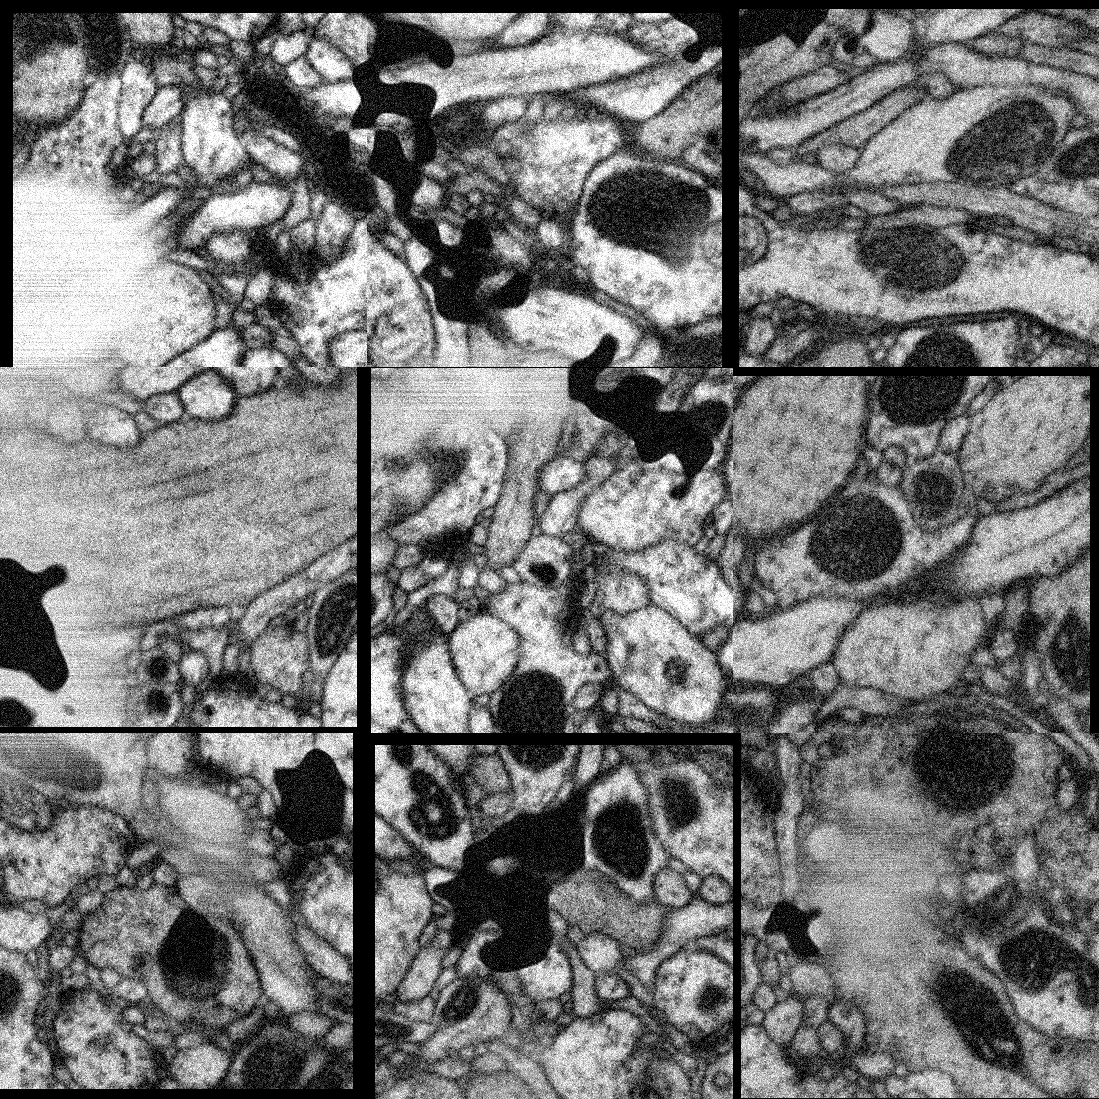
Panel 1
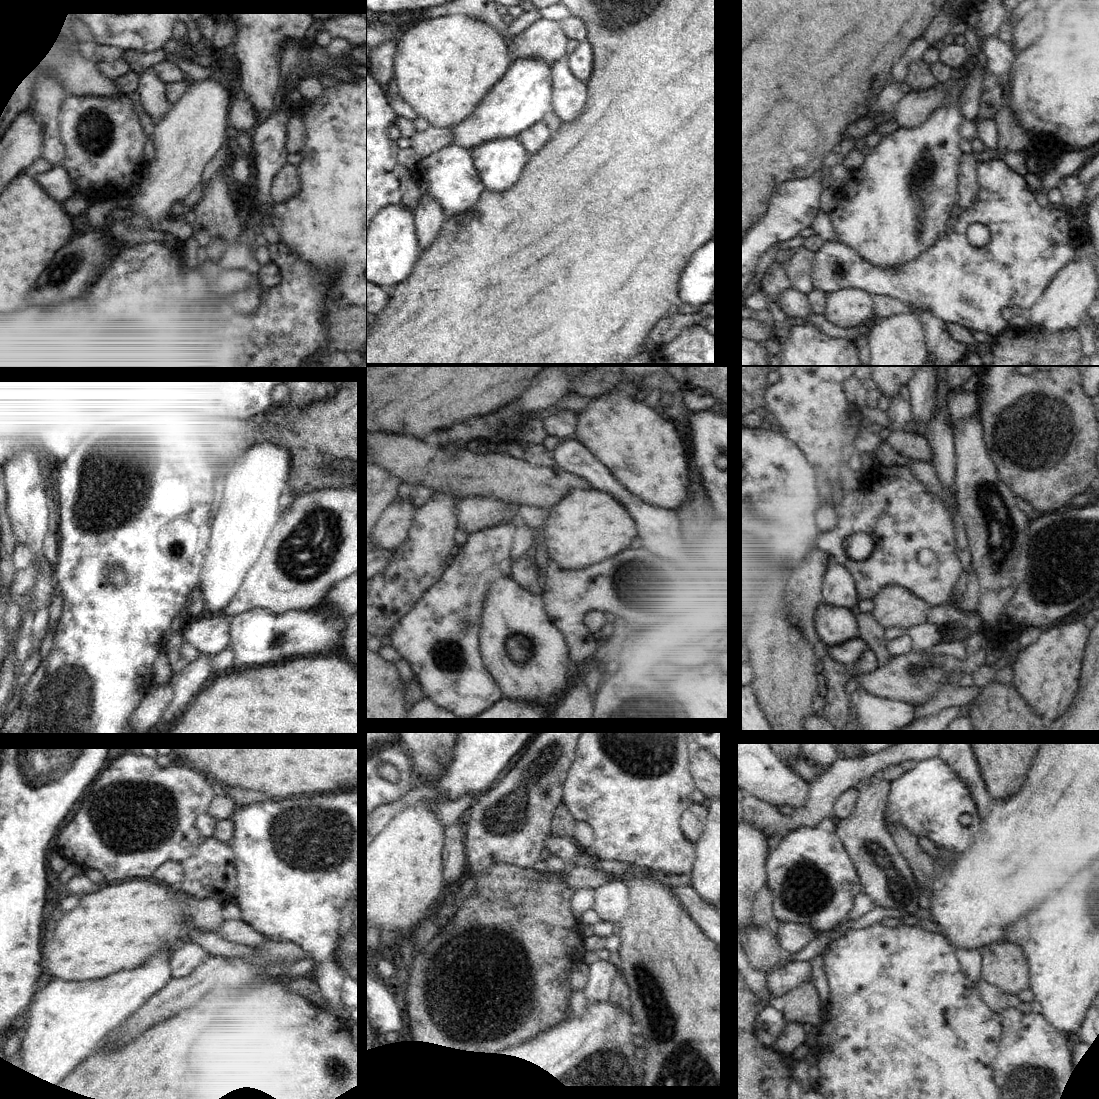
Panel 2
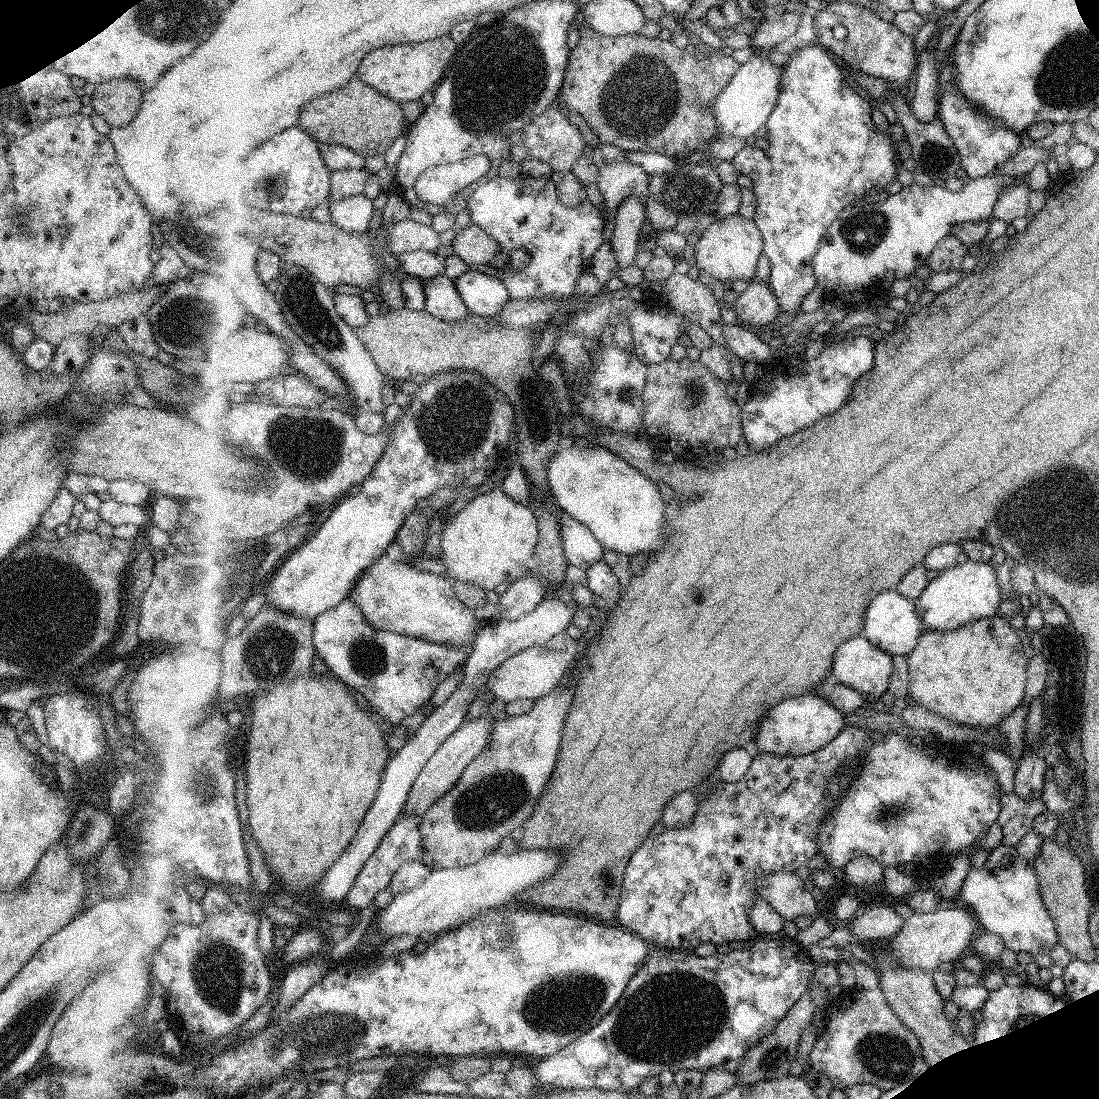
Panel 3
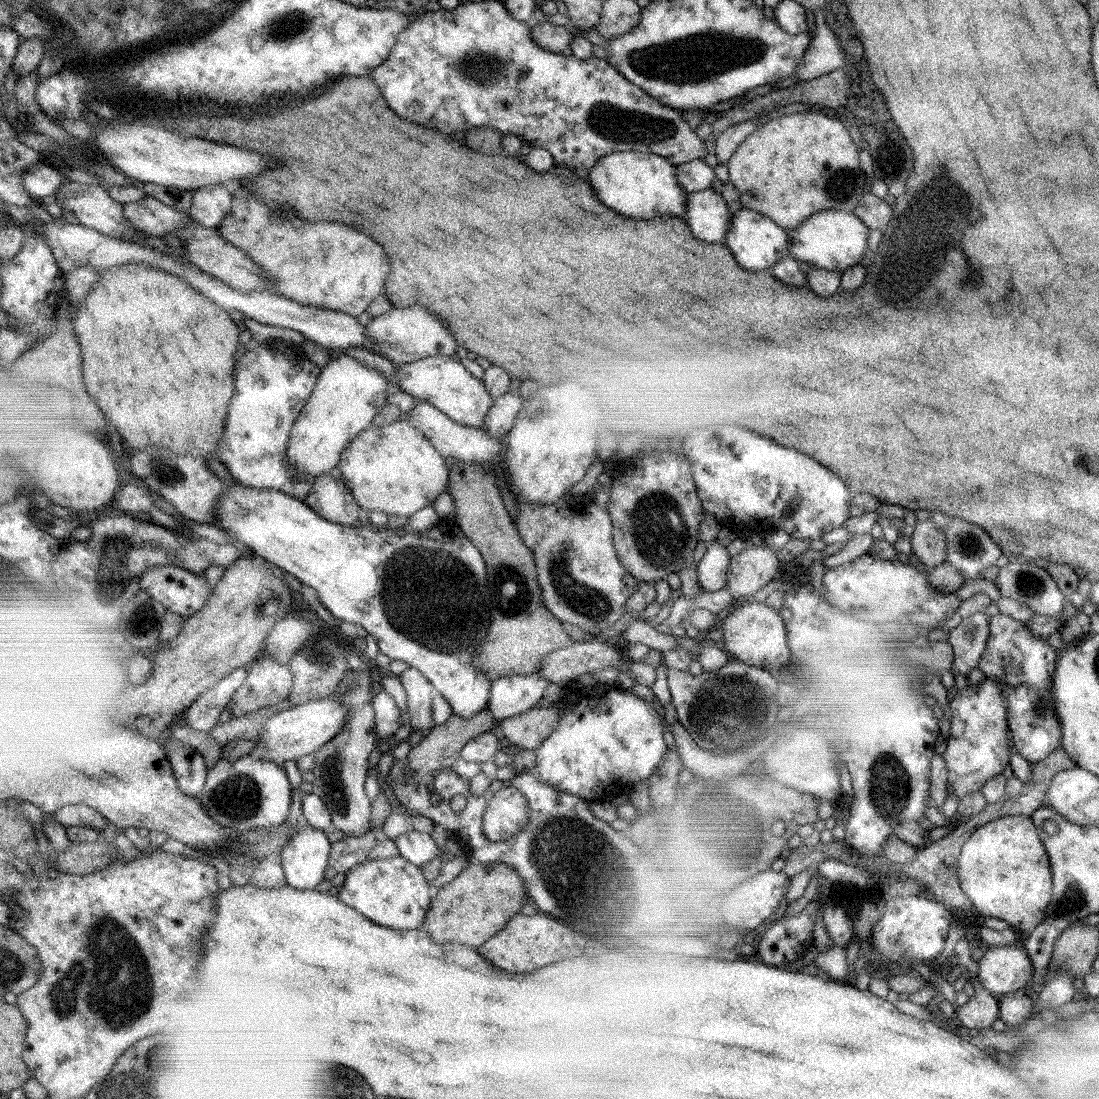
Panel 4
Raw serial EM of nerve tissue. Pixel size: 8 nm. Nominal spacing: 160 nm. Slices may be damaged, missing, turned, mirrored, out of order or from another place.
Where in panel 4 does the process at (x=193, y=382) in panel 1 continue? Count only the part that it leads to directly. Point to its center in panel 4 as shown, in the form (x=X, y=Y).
(x=756, y=242)

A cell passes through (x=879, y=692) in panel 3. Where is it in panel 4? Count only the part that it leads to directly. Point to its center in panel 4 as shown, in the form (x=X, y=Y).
(x=706, y=216)

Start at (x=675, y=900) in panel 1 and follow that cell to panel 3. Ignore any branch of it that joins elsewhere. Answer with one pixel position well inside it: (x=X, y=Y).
(x=289, y=388)

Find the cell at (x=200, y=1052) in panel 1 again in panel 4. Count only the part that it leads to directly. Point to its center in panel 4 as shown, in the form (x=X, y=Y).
(x=748, y=904)

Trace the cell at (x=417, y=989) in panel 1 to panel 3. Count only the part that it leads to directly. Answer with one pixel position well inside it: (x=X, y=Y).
(x=471, y=245)

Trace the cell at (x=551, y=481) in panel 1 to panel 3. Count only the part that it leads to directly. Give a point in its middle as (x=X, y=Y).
(x=439, y=773)

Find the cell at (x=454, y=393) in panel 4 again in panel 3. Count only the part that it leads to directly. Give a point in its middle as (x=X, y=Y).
(x=494, y=642)

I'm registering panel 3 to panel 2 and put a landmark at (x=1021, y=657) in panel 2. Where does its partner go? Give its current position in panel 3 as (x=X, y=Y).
(x=410, y=104)

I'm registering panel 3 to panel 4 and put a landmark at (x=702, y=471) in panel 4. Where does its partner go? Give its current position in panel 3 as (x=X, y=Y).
(x=761, y=423)

